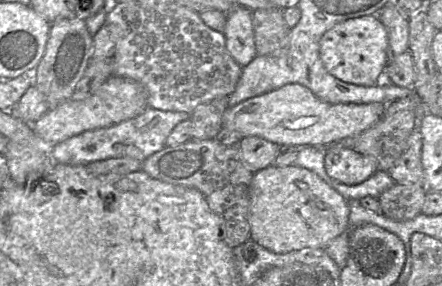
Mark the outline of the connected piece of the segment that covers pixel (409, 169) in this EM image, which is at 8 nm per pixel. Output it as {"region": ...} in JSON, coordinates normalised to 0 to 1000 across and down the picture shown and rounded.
{"region":[[[941,444],[923,483],[921,517],[898,570],[878,598],[894,640],[962,650],[952,556],[955,469]]]}

